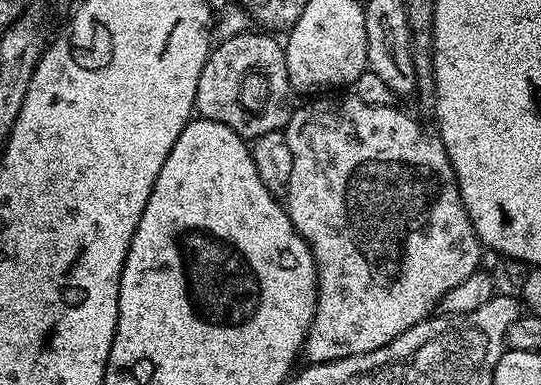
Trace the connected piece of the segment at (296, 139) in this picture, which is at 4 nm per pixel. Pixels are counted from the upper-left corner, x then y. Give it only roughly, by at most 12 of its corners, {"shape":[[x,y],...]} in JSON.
{"shape":[[291,110],[311,364],[425,320],[482,246],[435,132]]}

